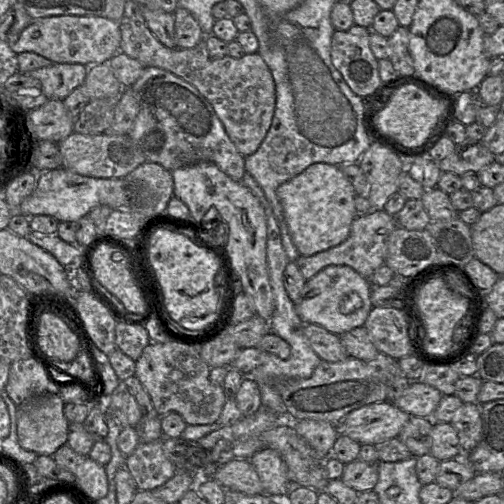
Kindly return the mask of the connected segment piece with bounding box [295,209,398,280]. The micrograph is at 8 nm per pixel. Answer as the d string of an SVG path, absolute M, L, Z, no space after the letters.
M384 209L372 210L368 215L353 220L350 233L342 243L311 256L300 255L295 263L305 280L311 279L329 265L347 265L369 279L375 270L385 263L388 238L397 226L395 216Z

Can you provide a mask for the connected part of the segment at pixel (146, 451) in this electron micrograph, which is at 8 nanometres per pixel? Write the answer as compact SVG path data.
M163 439L149 443L139 443L136 449L126 456L125 467L132 475L138 490L152 491L176 474L176 467L163 451Z

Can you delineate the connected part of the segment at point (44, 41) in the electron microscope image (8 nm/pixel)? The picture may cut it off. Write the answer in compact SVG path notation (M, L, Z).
M50 16L33 20L19 35L19 40L10 45L17 55L23 52L33 52L49 59L52 63L76 63L85 66L108 63L120 51L120 23L103 16Z

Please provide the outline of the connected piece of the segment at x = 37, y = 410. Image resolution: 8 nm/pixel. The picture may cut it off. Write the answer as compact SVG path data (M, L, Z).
M44 393L17 405L17 435L22 448L38 455L52 456L67 443L69 422L63 412L64 404L59 393Z

